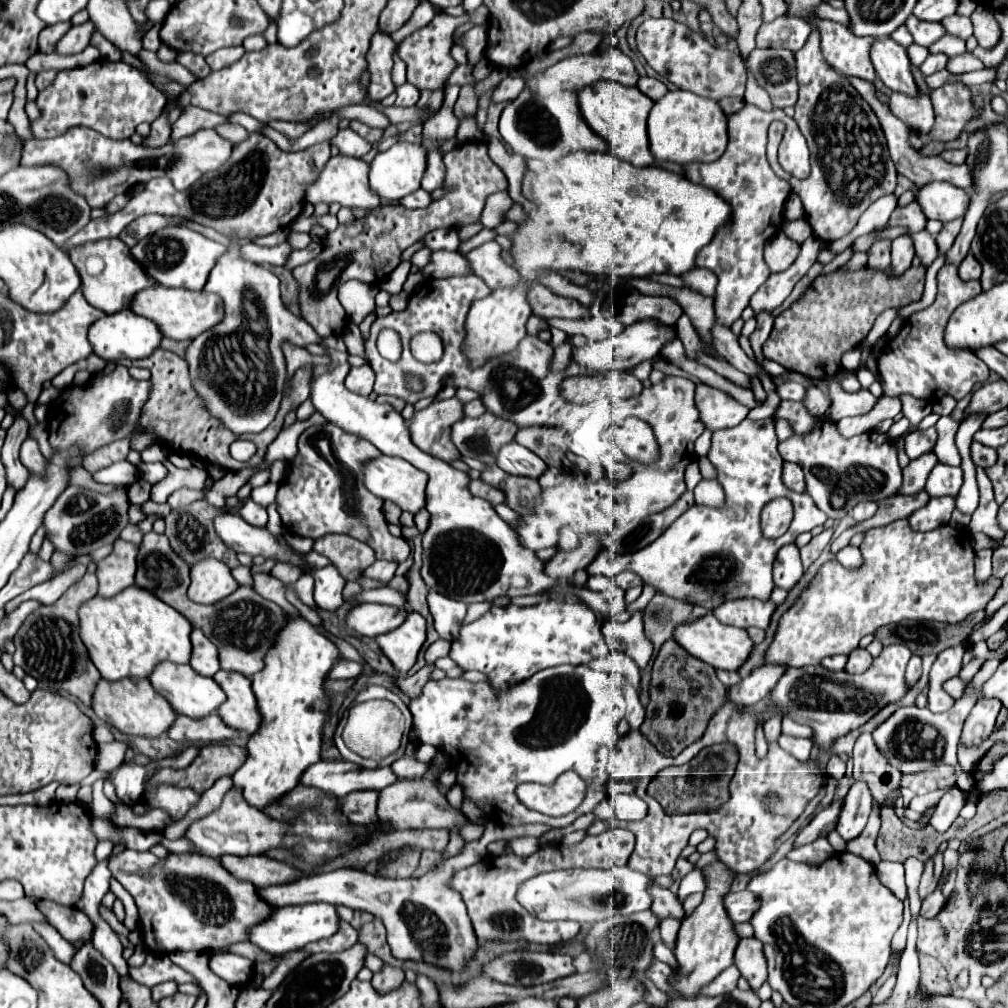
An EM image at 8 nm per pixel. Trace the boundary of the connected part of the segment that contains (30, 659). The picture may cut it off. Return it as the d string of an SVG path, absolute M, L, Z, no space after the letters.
M86 573L78 583L74 583L56 603L42 605L26 617L22 627L14 637L16 653L14 663L32 675L40 689L48 691L66 691L78 697L86 707L92 707L92 697L102 675L92 663L86 645L80 639L80 617L78 609L82 603L90 601L96 595L98 581L96 575Z

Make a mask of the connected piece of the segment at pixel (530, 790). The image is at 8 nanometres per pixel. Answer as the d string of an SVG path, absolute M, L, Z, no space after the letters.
M562 773L554 785L540 785L540 783L522 783L516 791L518 799L534 811L540 811L544 815L560 817L566 813L572 813L578 803L586 797L586 787L566 787L566 773Z

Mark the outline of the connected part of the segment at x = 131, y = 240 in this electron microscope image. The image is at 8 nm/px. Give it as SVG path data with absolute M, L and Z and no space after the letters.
M142 215L138 219L134 219L126 231L122 231L120 239L128 245L134 247L140 239L144 239L146 235L158 231L158 227L166 227L166 223L180 223L180 219L172 219L172 217L162 217L162 215Z

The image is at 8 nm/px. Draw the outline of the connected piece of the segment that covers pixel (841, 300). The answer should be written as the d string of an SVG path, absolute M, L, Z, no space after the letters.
M870 265L858 269L858 271L846 271L844 267L838 267L836 271L830 271L826 275L818 275L812 285L786 309L782 311L776 321L774 321L774 329L768 337L768 341L764 343L764 357L772 359L776 363L780 363L782 367L786 367L788 371L796 371L802 373L810 379L830 379L834 377L842 365L840 365L840 357L842 353L858 347L860 343L864 343L866 335L870 333L876 317L888 309L888 307L904 307L912 301L918 301L924 289L924 267L910 267L908 271L904 271L902 275L892 275L886 269L874 269Z

